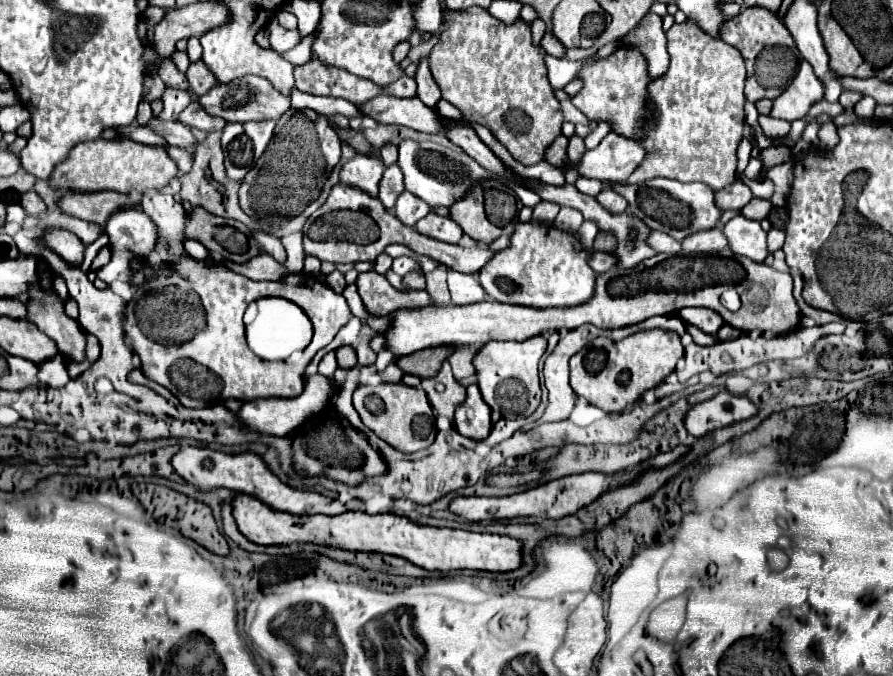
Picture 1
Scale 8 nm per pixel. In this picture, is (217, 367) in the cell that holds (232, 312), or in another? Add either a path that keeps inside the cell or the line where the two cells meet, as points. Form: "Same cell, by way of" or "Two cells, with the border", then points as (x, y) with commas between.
Same cell, by way of (227, 336), (217, 362)

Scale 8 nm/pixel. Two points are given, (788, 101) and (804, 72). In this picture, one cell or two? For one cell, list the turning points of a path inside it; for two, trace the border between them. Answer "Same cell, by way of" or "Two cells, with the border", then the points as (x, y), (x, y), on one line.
Same cell, by way of (799, 97)

